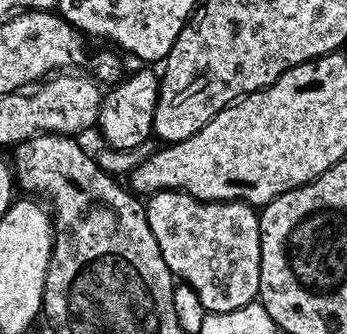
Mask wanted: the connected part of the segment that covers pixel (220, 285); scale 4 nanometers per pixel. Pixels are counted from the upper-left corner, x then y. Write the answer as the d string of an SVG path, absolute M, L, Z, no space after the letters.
M165 189L149 194L145 202L148 227L156 235L160 255L170 272L200 295L207 313L227 313L251 304L260 287L260 216L259 210L244 201L201 201L181 189Z

